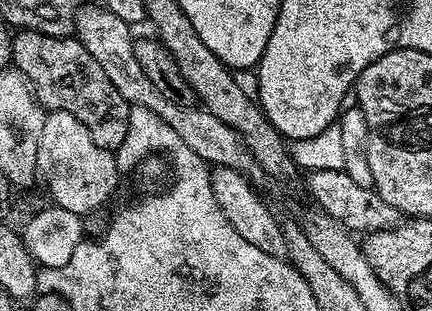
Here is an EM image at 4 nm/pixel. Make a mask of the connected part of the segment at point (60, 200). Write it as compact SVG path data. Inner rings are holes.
M50 111L45 114L44 124L42 125L42 138L38 140L38 161L36 169L39 178L44 178L44 183L48 186L48 191L52 194L51 202L57 207L68 209L71 213L81 217L88 217L91 211L96 211L112 194L116 191L116 185L122 178L122 172L116 165L115 154L102 145L94 145L94 137L74 113L65 111Z

